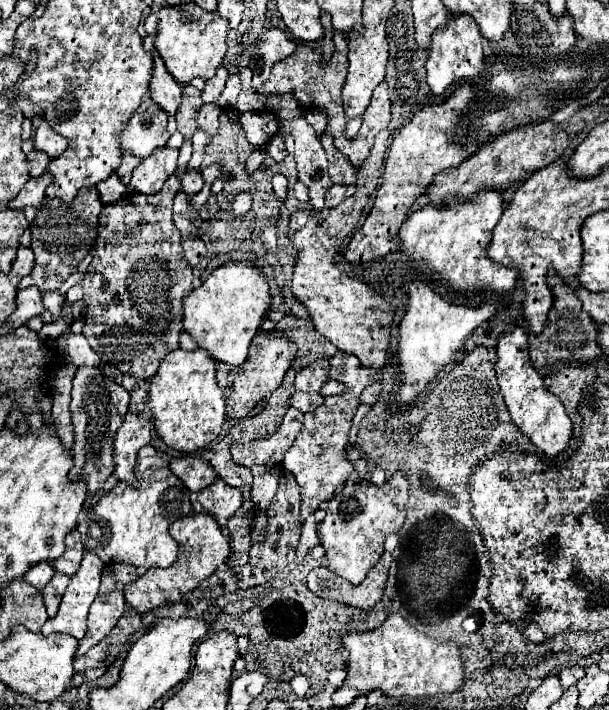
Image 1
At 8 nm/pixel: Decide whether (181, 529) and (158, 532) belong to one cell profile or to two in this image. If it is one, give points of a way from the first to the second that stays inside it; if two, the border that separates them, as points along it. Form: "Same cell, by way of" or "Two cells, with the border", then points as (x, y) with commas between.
Two cells, with the border (148, 569), (153, 567), (166, 569), (176, 562), (179, 546), (170, 534), (170, 526), (177, 519), (189, 516), (194, 512)

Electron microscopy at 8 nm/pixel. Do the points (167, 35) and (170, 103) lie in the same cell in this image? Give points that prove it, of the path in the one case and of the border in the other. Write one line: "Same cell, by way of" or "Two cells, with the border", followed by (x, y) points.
Two cells, with the border (155, 49), (162, 57), (162, 60), (164, 60), (168, 72), (183, 85)

